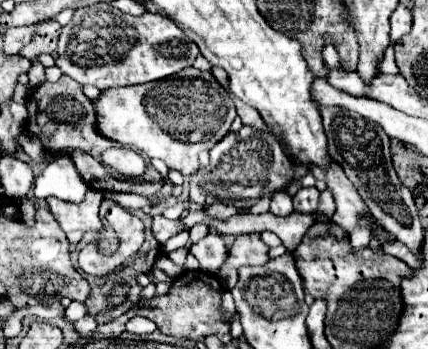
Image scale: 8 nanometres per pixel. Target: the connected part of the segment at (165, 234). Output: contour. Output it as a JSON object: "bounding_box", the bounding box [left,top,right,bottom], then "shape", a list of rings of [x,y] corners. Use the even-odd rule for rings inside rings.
{"bounding_box":[152,215,184,245],"shape":[[[156,215],[156,217],[154,217],[152,233],[154,233],[154,237],[156,237],[156,241],[158,241],[160,245],[166,243],[170,237],[174,237],[174,235],[180,233],[180,231],[184,231],[182,221],[168,221],[168,219],[162,217],[162,215]]]}

